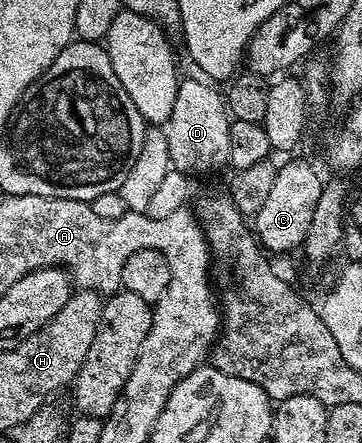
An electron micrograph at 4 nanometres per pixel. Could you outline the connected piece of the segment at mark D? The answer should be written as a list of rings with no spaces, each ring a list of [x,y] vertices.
[[[185,78],[178,84],[175,106],[165,125],[171,167],[181,173],[211,173],[229,165],[231,115],[224,96],[204,80]]]

